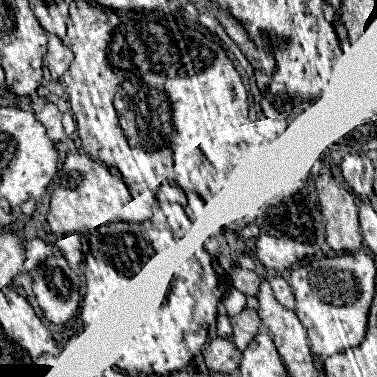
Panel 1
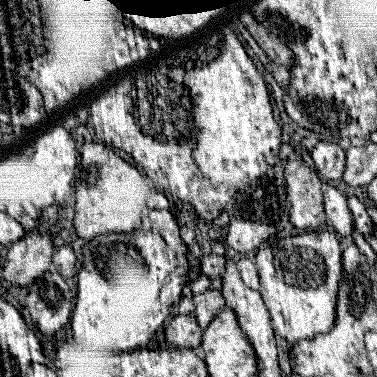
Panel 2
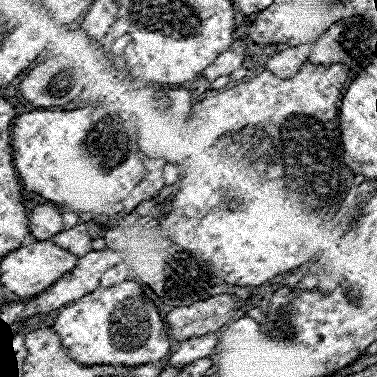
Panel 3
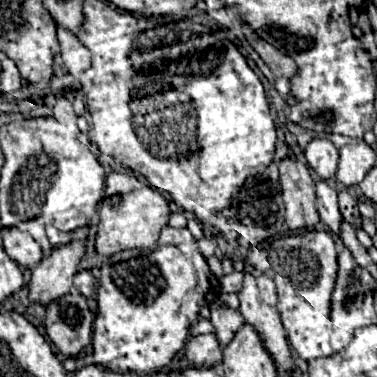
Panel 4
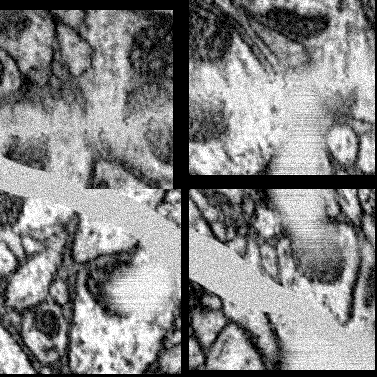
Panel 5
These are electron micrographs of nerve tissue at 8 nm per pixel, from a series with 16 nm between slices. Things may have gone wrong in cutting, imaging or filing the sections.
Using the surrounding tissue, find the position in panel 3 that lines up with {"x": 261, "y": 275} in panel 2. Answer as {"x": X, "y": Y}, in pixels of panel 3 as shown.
{"x": 114, "y": 288}

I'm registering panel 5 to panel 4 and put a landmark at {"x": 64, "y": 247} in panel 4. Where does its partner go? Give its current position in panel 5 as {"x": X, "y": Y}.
{"x": 40, "y": 256}

